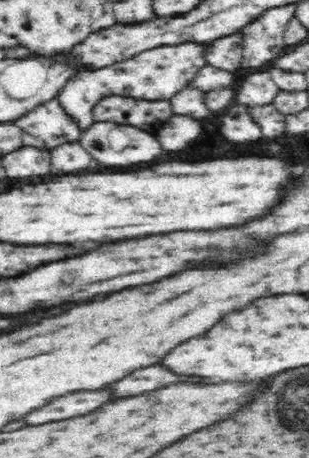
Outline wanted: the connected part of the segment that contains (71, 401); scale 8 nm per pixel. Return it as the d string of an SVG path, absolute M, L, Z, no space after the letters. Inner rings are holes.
M77 391L63 397L53 397L43 407L27 413L23 421L27 425L43 425L49 421L71 419L93 411L95 407L99 407L99 403L105 403L107 399L109 399L107 391Z

